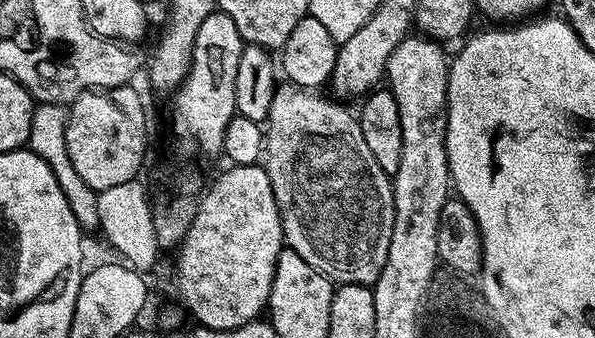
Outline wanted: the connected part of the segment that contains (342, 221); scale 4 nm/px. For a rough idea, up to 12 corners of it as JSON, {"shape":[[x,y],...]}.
{"shape":[[282,82],[264,167],[285,247],[371,279],[392,180],[337,99]]}

